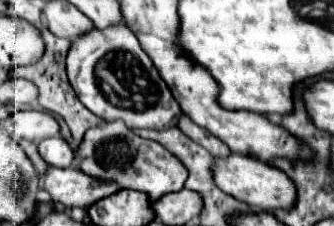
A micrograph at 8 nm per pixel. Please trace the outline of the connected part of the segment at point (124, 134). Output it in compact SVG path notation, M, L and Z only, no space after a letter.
M122 121L102 123L86 131L84 141L78 149L80 169L102 181L116 181L122 189L138 189L150 195L152 201L158 201L162 195L180 191L188 177L188 171L172 153L168 153L160 143L142 139L130 131Z

